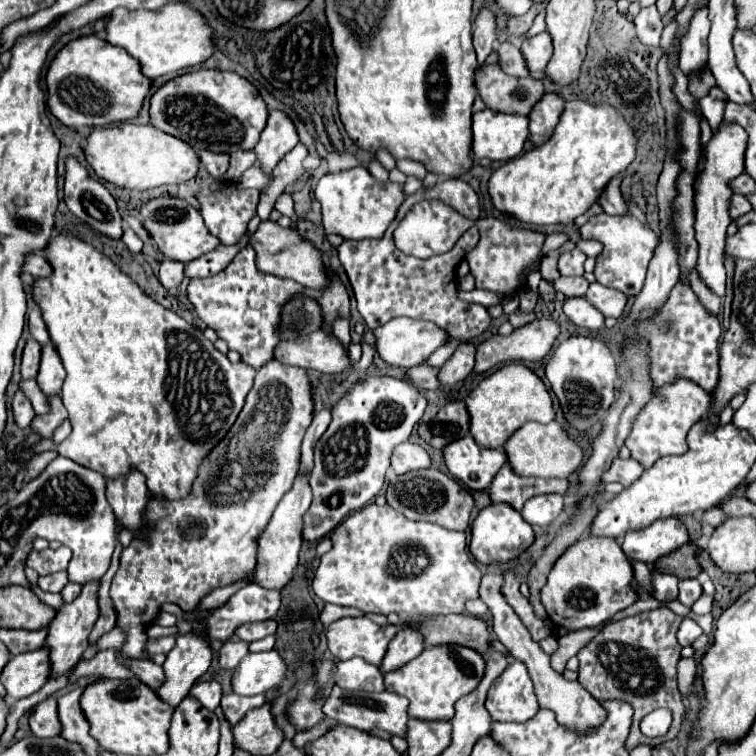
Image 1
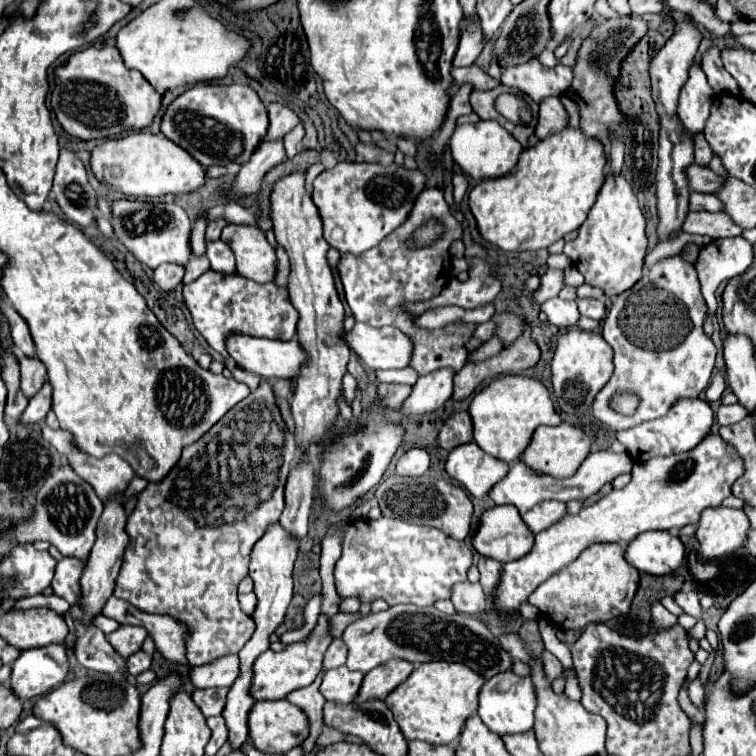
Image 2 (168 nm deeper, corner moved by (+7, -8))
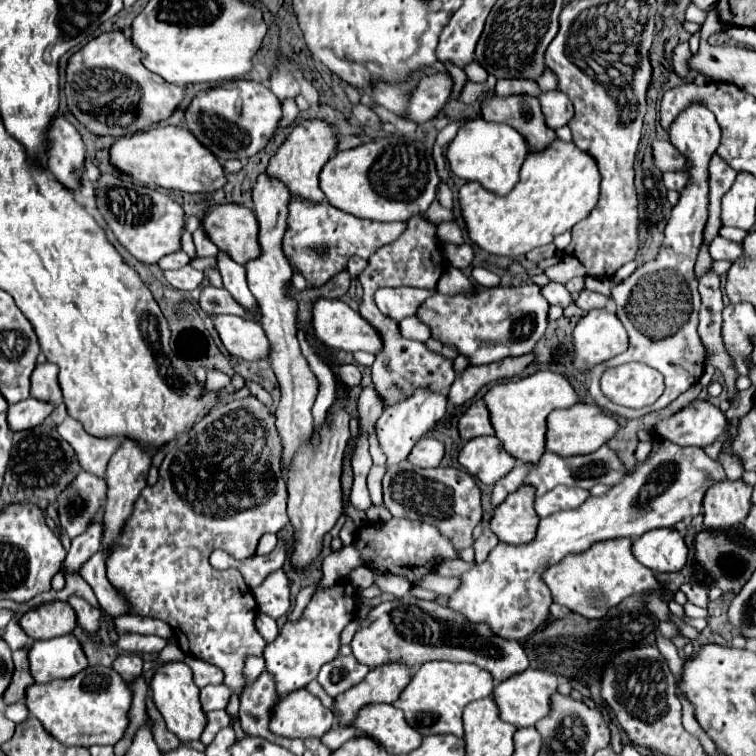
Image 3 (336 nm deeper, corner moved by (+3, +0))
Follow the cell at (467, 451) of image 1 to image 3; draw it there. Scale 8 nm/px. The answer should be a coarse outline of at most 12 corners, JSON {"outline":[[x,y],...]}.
{"outline":[[475,437],[459,463],[493,485],[517,465],[497,437]]}

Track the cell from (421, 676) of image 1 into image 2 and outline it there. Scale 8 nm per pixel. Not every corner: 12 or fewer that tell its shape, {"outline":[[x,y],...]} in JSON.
{"outline":[[419,663],[385,697],[407,741],[451,745],[485,677]]}

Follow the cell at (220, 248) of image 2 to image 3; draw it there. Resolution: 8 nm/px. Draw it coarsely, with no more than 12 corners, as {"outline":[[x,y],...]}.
{"outline":[[217,255],[223,285],[251,315],[259,305],[245,279],[245,267]]}

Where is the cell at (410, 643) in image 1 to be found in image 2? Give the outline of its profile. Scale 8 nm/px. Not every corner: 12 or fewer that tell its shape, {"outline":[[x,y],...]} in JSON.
{"outline":[[391,659],[365,675],[361,699],[383,699],[413,669],[407,659]]}

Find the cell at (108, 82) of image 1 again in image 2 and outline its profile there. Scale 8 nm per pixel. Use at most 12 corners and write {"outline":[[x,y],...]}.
{"outline":[[95,43],[55,67],[75,139],[147,127],[161,95]]}

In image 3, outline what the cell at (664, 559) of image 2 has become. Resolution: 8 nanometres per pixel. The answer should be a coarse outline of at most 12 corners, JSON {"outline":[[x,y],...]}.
{"outline":[[673,527],[633,541],[639,563],[657,573],[681,571],[683,535]]}

